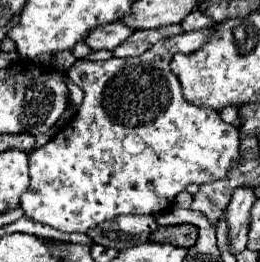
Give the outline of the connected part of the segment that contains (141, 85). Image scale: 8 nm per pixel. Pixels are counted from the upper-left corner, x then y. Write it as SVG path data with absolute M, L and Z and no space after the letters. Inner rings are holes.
M202 29L202 31L192 31L192 33L180 33L180 35L174 35L174 37L166 37L162 41L158 41L156 45L152 45L146 53L142 53L140 57L130 57L130 59L108 59L108 61L76 61L72 65L72 69L68 71L68 77L84 91L84 101L82 105L78 107L76 115L66 123L66 127L50 141L46 143L44 147L36 149L32 155L30 155L30 189L26 189L26 193L22 193L20 197L20 205L24 209L24 215L32 221L38 221L38 223L46 223L54 229L60 229L64 233L86 233L90 227L102 223L102 221L110 221L110 219L116 219L118 215L128 215L128 213L144 213L144 215L154 215L154 213L160 213L162 209L168 209L172 203L174 203L174 197L186 189L188 183L210 183L210 181L216 181L216 179L222 179L228 175L230 167L236 163L238 159L238 147L240 147L240 141L238 141L238 129L234 125L228 125L220 119L220 115L214 111L214 109L202 109L198 105L190 105L190 101L184 101L182 97L182 87L180 87L180 81L178 77L170 71L170 59L174 53L192 53L194 49L200 49L206 39L210 37L210 29ZM128 135L128 147L124 147L124 137Z

